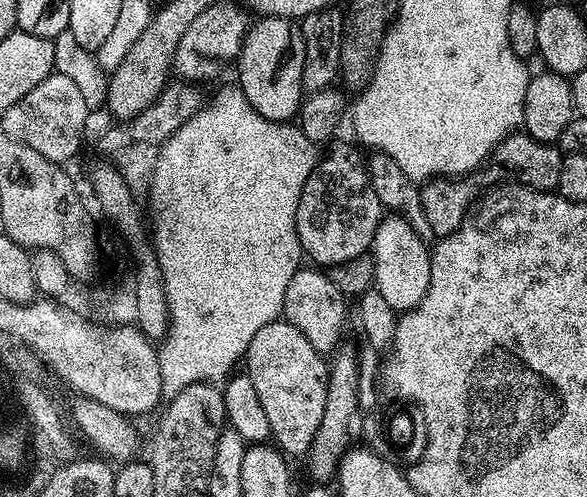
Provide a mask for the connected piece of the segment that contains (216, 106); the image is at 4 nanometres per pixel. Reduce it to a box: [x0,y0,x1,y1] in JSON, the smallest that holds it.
[148,87,320,398]

